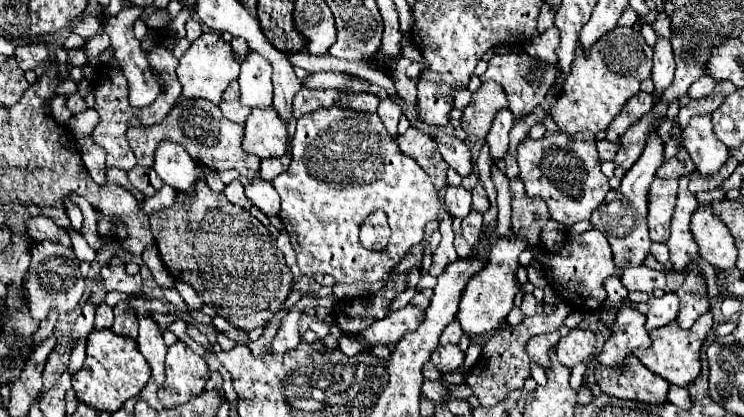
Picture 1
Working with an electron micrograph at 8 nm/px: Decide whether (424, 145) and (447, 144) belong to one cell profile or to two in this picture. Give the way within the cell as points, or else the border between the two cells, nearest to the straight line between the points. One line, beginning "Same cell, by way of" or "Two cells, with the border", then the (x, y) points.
Two cells, with the border (434, 137), (436, 143), (438, 144), (438, 151), (440, 152), (440, 155), (442, 155), (442, 157), (444, 158), (444, 161), (448, 163), (449, 168)

